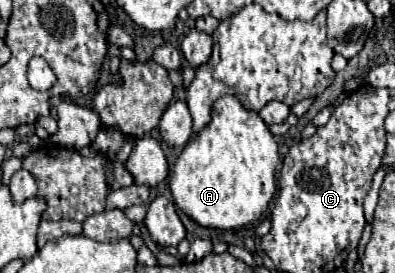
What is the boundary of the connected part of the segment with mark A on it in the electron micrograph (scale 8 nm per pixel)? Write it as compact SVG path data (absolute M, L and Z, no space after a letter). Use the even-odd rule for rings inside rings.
M221 96L213 104L209 124L177 156L169 188L177 208L197 224L219 230L241 228L267 210L275 194L277 164L277 142L259 114L247 110L235 96Z

